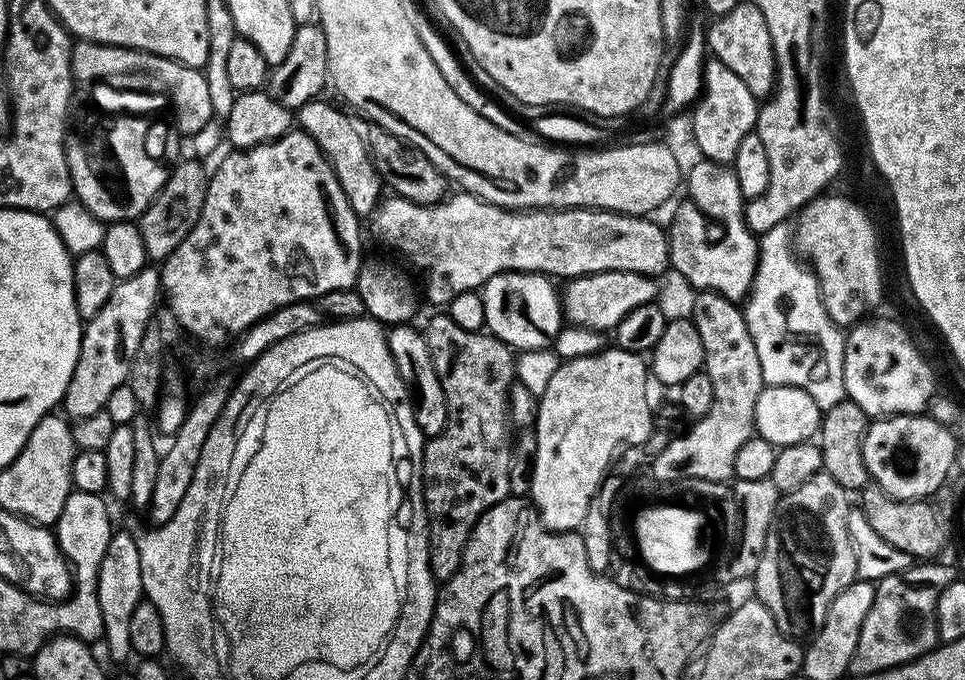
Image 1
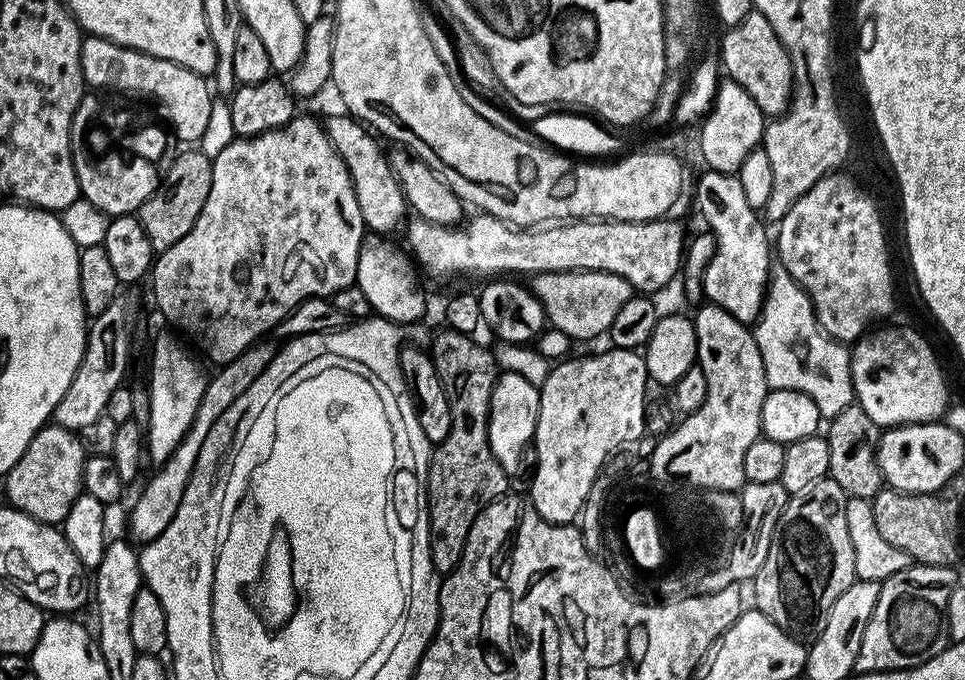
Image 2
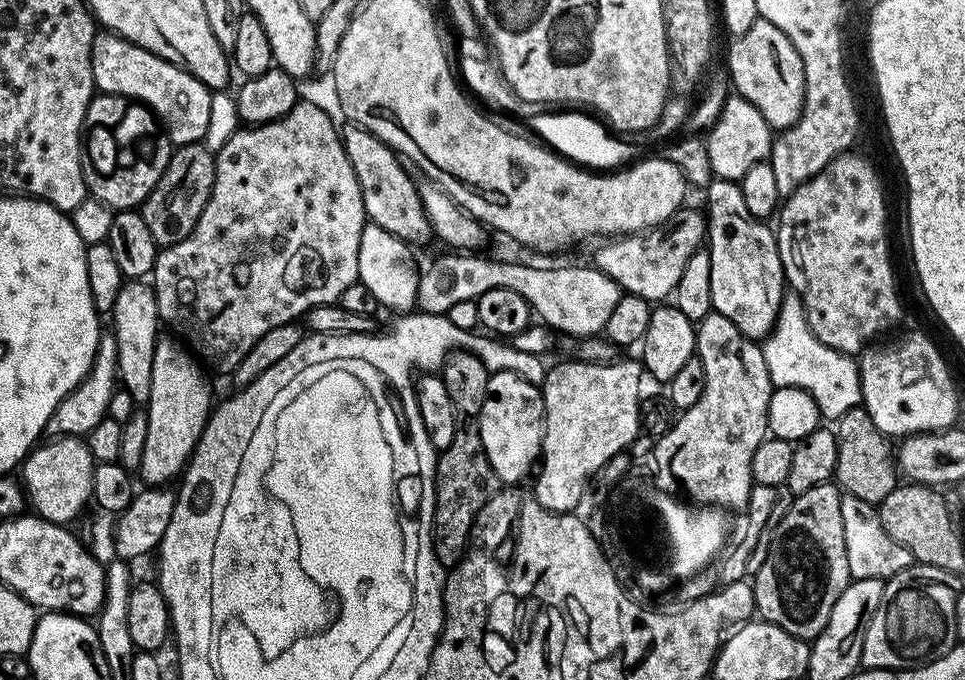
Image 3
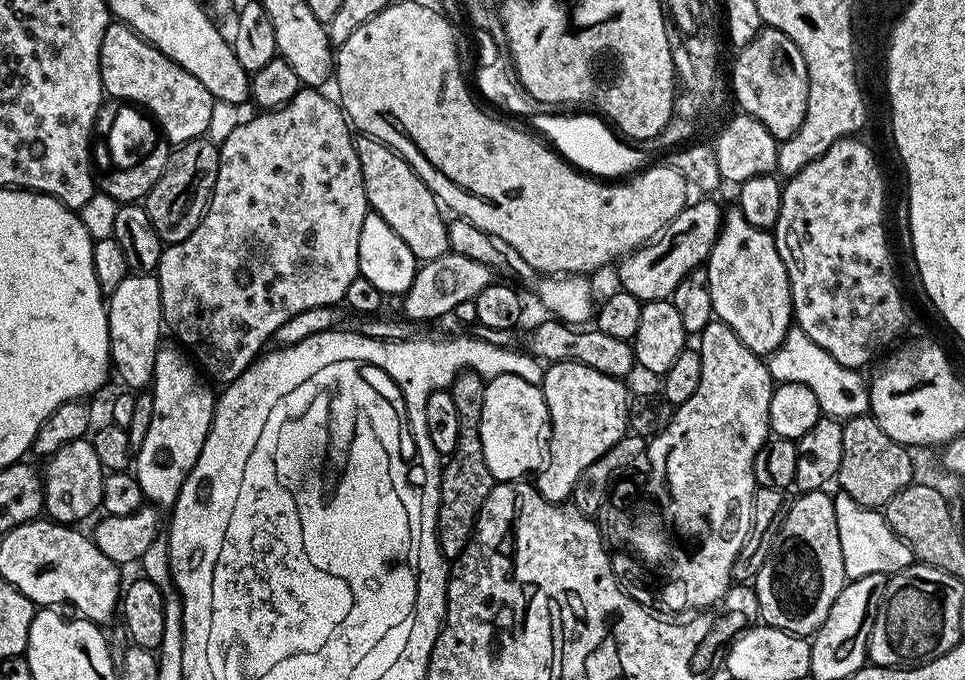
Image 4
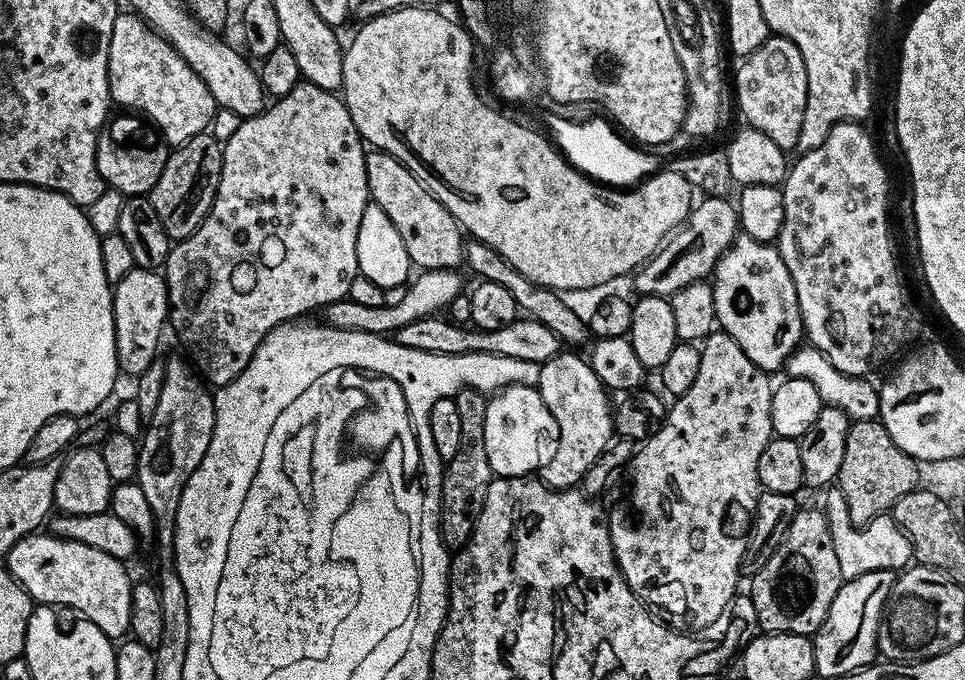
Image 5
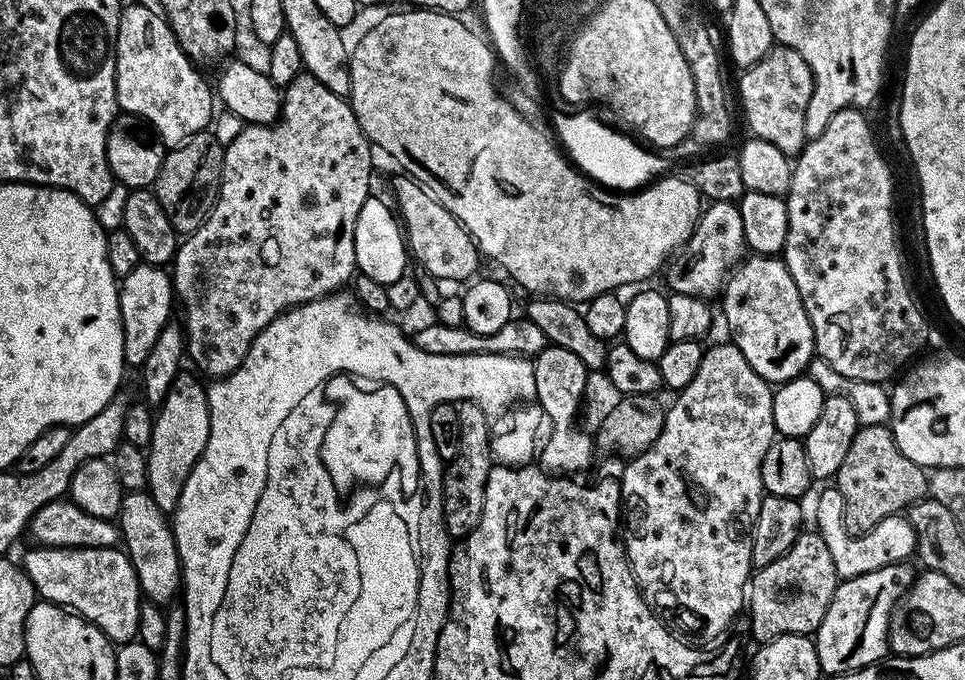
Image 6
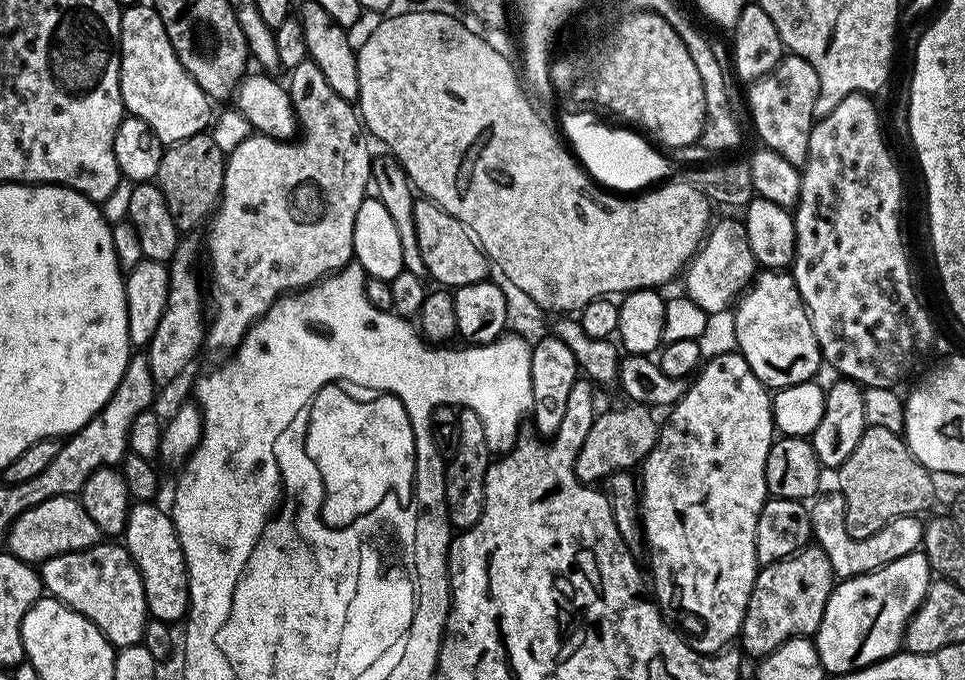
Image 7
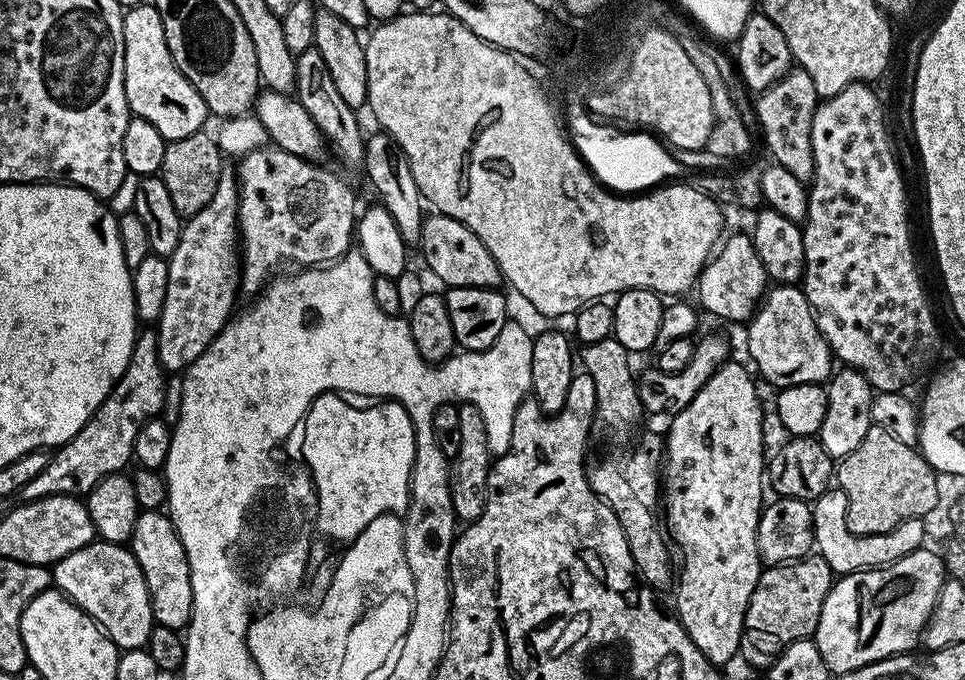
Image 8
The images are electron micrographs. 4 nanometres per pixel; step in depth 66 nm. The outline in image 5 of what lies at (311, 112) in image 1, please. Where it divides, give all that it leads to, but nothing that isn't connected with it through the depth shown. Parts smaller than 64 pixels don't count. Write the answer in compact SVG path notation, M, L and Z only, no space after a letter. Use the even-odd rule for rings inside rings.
M369 151L366 155L366 178L368 179L368 194L371 203L382 206L382 210L386 210L386 218L390 218L390 222L394 222L398 234L402 237L402 243L406 246L406 254L417 269L459 269L464 264L466 236L460 224L450 214L448 207L402 161L394 158L388 152Z

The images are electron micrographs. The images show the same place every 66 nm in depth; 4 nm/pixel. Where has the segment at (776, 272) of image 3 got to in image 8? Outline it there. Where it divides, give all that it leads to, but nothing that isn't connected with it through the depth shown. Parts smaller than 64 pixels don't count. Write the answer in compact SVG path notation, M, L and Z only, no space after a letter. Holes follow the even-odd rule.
M783 283L769 287L756 313L747 321L746 328L748 328L748 352L756 363L755 371L757 373L760 371L764 375L765 382L773 384L773 389L779 390L799 384L823 385L831 377L834 371L832 351L828 349L826 338L818 330L816 313L812 311L809 297L805 296L799 287Z

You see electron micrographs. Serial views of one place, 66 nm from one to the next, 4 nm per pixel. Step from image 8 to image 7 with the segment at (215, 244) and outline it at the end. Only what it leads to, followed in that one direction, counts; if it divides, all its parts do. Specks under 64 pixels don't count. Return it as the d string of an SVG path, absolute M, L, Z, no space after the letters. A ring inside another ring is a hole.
M196 238L181 239L176 253L168 264L168 301L162 314L162 322L158 322L158 330L154 330L154 338L148 344L146 355L150 362L150 374L157 386L164 386L175 376L184 372L184 367L196 356L196 351L204 348L206 331L206 300L200 297L200 284L196 281L196 251L201 251L202 244Z

